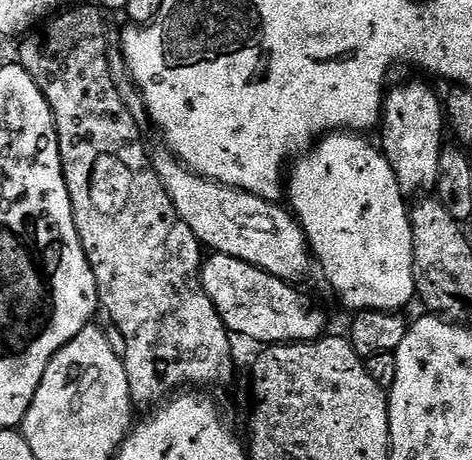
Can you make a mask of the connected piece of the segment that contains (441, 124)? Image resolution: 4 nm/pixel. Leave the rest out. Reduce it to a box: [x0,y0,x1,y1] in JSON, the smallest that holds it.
[379,82,447,196]

